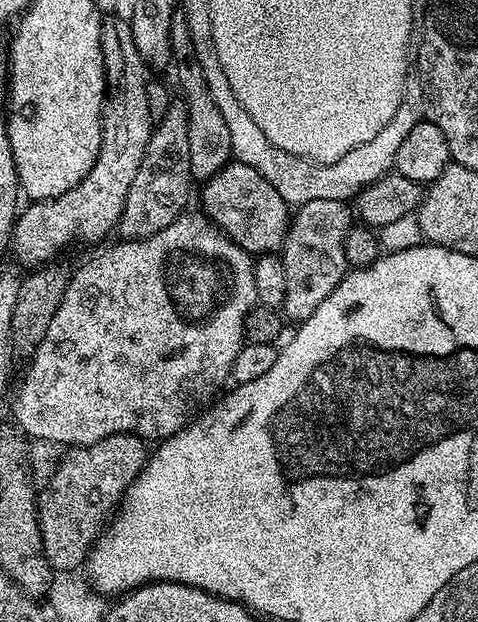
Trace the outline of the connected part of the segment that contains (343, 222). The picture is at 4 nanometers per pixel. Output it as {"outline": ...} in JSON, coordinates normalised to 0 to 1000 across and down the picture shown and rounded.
{"outline":[[[718,320],[640,323],[617,334],[590,399],[598,439],[598,474],[590,492],[596,514],[646,513],[657,497],[665,497],[665,490],[674,490],[674,484],[682,484],[682,477],[690,477],[690,471],[699,471],[703,460],[720,450],[732,434],[720,389],[738,363],[738,334]]]}

